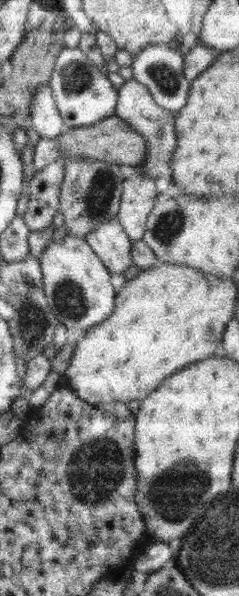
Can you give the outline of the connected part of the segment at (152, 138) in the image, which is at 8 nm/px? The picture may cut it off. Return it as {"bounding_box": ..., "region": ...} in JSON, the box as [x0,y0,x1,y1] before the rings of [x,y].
{"bounding_box":[114,78,177,186],"region":[[[133,78],[125,80],[117,93],[118,102],[114,115],[120,117],[125,123],[128,123],[134,133],[143,135],[145,143],[147,143],[145,161],[139,167],[145,171],[145,175],[151,181],[156,182],[157,179],[165,179],[167,183],[173,186],[171,159],[177,147],[174,115],[163,109],[160,105],[157,105],[147,87]]]}

